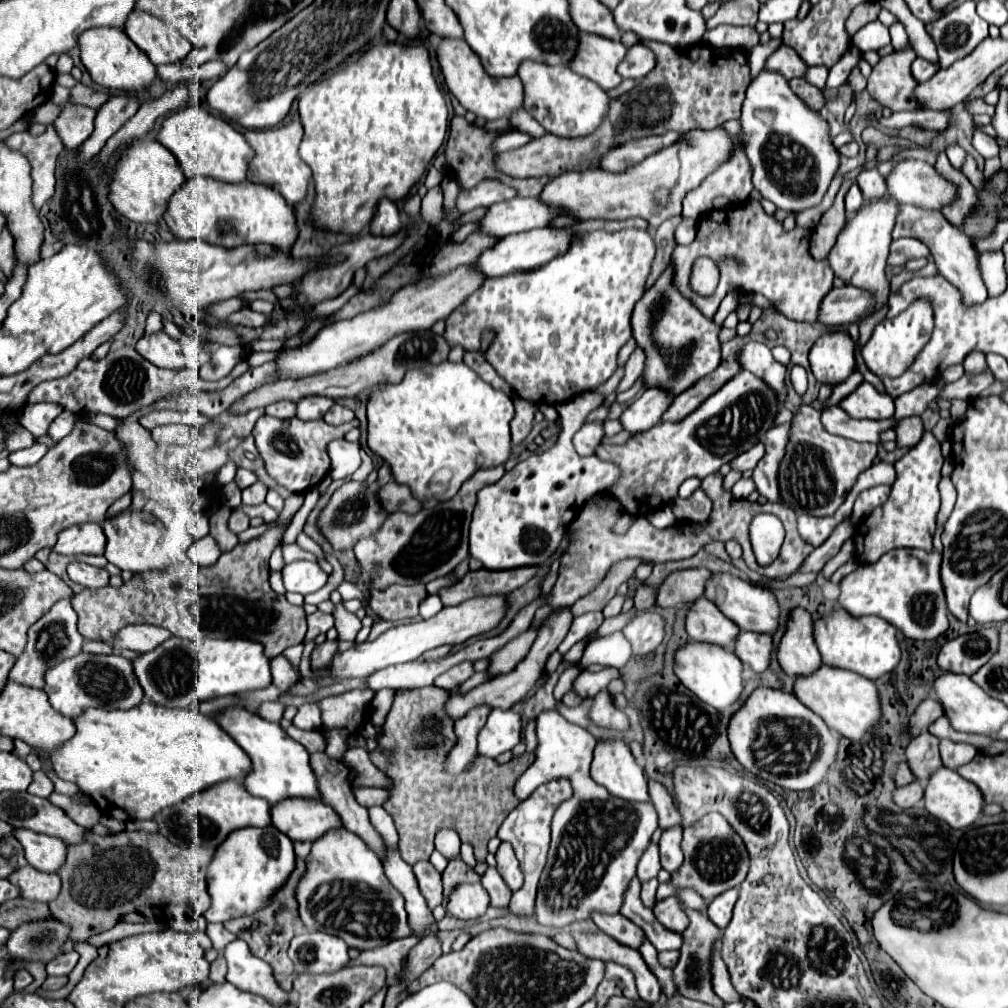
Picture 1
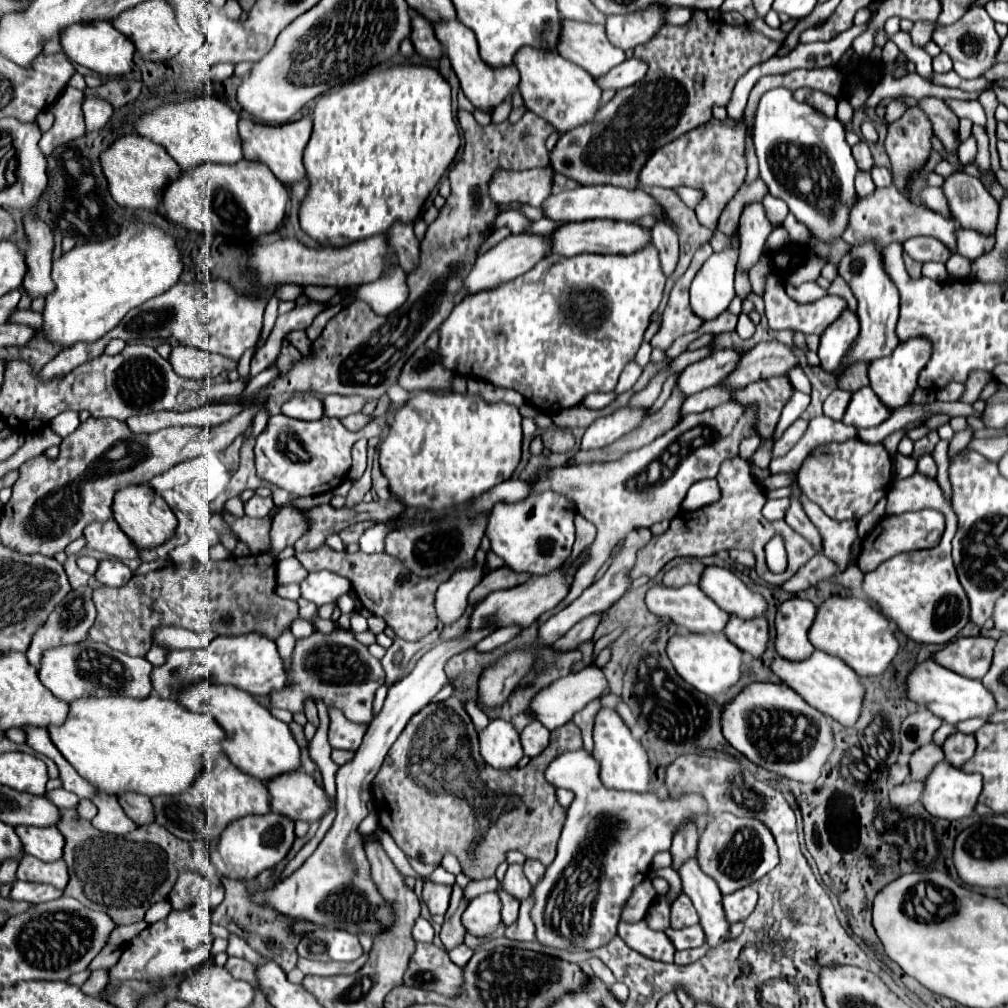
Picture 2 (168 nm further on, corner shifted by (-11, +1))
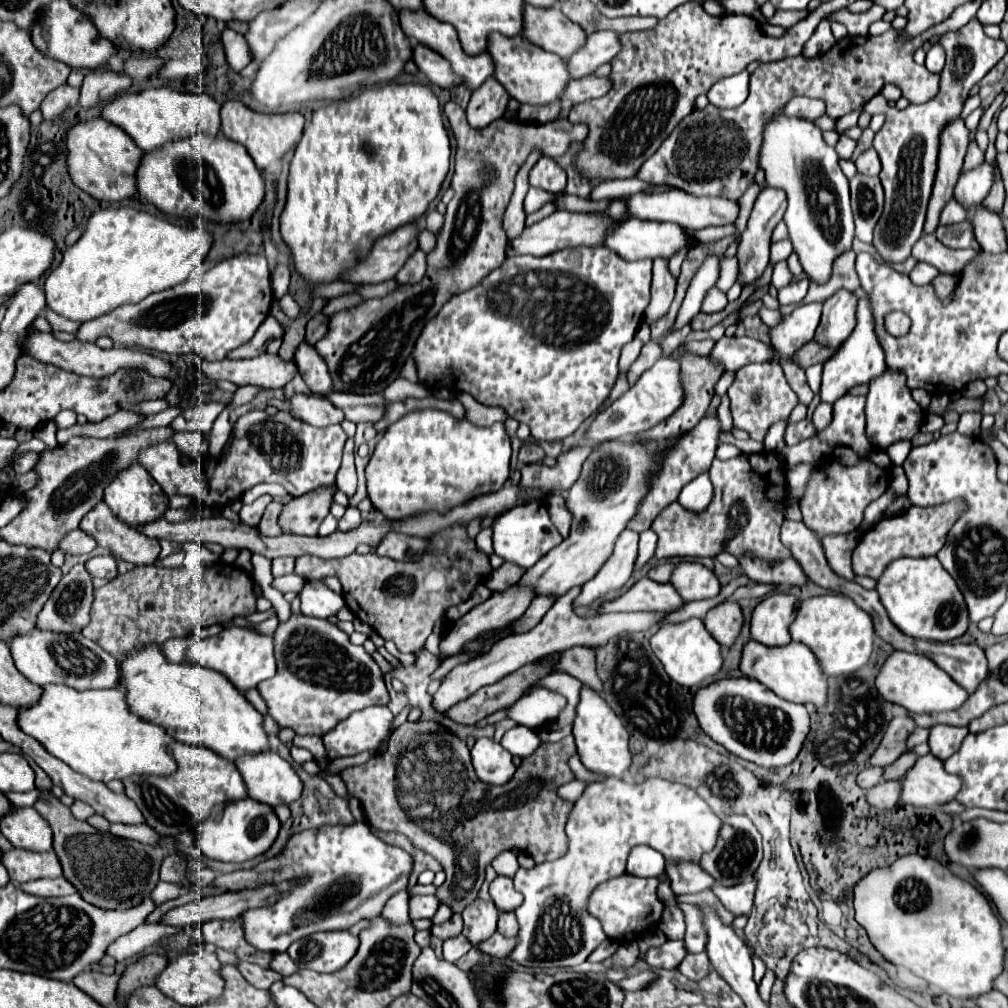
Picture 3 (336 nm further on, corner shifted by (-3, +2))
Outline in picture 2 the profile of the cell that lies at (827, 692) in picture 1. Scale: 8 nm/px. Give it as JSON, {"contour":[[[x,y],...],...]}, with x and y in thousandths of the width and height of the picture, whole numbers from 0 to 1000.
{"contour":[[[809,646],[801,656],[793,656],[793,658],[777,656],[775,652],[769,652],[765,658],[765,664],[785,684],[789,684],[803,699],[807,699],[814,707],[826,711],[834,719],[844,721],[852,713],[854,701],[856,701],[856,691],[858,691],[858,680],[854,678],[852,670],[840,658],[836,658],[832,652],[820,650],[816,646]]]}

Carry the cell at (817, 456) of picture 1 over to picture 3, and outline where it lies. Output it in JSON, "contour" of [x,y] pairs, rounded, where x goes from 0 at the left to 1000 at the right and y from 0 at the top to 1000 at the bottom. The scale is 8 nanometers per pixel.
{"contour":[[[822,454],[803,476],[803,482],[795,494],[795,508],[797,508],[797,520],[801,524],[807,524],[811,534],[822,532],[822,530],[842,530],[852,524],[856,518],[856,506],[860,500],[870,496],[882,482],[882,468],[864,460],[854,458],[846,464],[834,462],[830,456]]]}

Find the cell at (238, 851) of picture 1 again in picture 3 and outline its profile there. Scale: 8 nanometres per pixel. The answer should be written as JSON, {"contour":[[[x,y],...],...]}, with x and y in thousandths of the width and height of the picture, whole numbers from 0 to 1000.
{"contour":[[[249,792],[235,794],[233,798],[223,798],[221,804],[213,802],[213,806],[209,806],[209,813],[203,813],[201,817],[197,817],[195,839],[209,853],[243,855],[269,841],[269,837],[275,831],[277,819],[279,819],[277,812],[273,810],[269,800],[257,798],[255,794],[249,794]]]}

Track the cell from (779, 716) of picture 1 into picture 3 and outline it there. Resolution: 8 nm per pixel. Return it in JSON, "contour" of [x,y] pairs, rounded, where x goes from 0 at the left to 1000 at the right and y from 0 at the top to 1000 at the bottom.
{"contour":[[[717,673],[689,687],[688,700],[693,720],[725,748],[761,762],[785,758],[803,726],[803,708],[797,698],[775,694],[745,673]]]}

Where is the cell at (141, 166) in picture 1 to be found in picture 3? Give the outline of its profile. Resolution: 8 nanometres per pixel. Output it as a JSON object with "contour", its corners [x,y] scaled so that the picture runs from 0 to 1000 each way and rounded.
{"contour":[[[102,117],[76,121],[72,123],[72,127],[68,127],[66,171],[78,188],[86,190],[96,198],[118,200],[118,198],[130,196],[136,190],[134,171],[140,155],[142,155],[142,149],[138,149],[122,129],[118,129],[116,125],[112,125]]]}

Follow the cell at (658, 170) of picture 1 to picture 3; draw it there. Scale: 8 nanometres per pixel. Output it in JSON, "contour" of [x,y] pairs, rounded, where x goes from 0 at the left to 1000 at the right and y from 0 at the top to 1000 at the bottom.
{"contour":[[[662,258],[648,260],[648,282],[646,282],[646,300],[640,306],[640,319],[646,321],[660,313],[670,294],[670,276],[662,266]]]}

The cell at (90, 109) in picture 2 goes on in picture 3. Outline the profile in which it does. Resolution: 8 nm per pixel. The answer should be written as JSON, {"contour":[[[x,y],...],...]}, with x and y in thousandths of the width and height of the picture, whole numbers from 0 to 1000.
{"contour":[[[94,69],[94,71],[88,71],[82,79],[82,85],[80,85],[80,97],[78,97],[78,103],[82,107],[88,107],[88,105],[94,105],[98,101],[104,101],[104,99],[110,99],[112,95],[124,91],[128,85],[130,85],[130,77],[122,71],[114,71],[114,69]]]}

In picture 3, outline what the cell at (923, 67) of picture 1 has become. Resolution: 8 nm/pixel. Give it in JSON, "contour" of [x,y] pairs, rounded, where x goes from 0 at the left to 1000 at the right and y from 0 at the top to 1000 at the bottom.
{"contour":[[[926,44],[924,50],[920,52],[920,60],[918,60],[918,65],[924,69],[924,71],[934,71],[936,69],[936,63],[938,63],[938,52],[936,52],[936,46],[934,44]]]}

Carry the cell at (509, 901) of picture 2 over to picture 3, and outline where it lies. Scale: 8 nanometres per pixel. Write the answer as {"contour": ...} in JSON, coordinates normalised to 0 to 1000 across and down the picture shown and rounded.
{"contour":[[[499,905],[495,909],[495,921],[493,921],[499,929],[507,931],[507,929],[513,929],[513,923],[515,923],[515,917],[511,913],[511,907],[509,905]]]}

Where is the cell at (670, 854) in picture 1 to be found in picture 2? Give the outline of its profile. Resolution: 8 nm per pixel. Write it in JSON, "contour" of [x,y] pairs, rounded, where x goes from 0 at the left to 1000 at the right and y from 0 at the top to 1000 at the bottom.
{"contour":[[[689,850],[682,852],[674,860],[674,870],[678,874],[678,886],[684,888],[684,892],[688,894],[688,898],[693,906],[701,936],[705,939],[717,936],[721,932],[721,926],[723,926],[723,916],[719,912],[719,906],[717,906],[715,884],[713,884],[709,872],[701,870],[693,862],[693,856]]]}

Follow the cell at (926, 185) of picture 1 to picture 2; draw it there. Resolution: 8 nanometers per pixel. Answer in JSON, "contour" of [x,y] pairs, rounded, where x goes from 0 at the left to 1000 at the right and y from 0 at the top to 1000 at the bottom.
{"contour":[[[949,170],[938,176],[934,188],[945,217],[949,217],[957,227],[971,227],[977,233],[987,231],[991,201],[969,176]]]}

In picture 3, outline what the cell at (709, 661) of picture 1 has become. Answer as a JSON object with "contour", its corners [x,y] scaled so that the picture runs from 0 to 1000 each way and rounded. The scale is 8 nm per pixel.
{"contour":[[[684,613],[674,619],[658,619],[648,631],[646,631],[646,643],[650,651],[656,655],[660,667],[678,681],[693,681],[699,673],[709,671],[715,665],[717,653],[715,653],[715,641],[709,637],[709,633],[701,627],[699,619],[693,613]]]}

